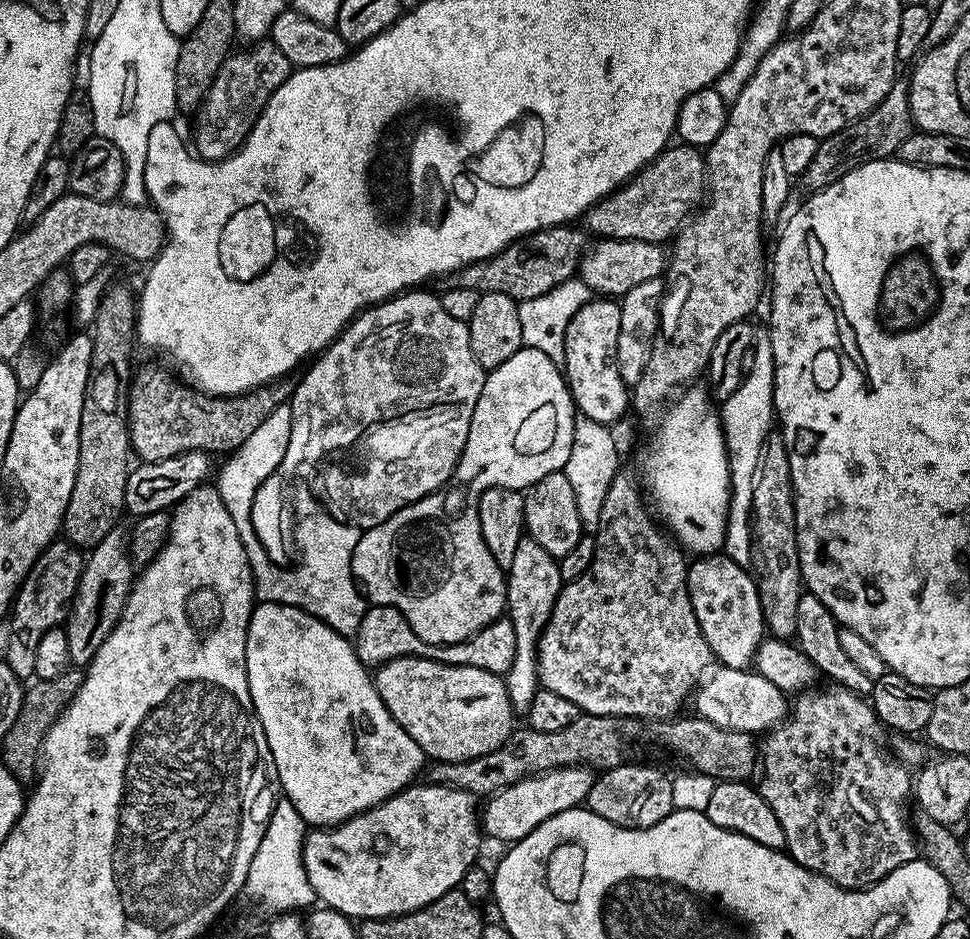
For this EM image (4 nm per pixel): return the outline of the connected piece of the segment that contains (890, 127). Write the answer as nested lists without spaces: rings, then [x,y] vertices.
[[[897,82],[892,85],[890,94],[886,94],[886,98],[882,98],[882,102],[875,108],[864,113],[859,120],[849,123],[836,135],[826,136],[820,140],[818,154],[814,154],[810,166],[806,166],[802,183],[808,190],[819,190],[833,184],[837,178],[844,175],[847,168],[857,168],[871,160],[887,160],[895,157],[898,146],[902,146],[902,142],[913,128],[907,83]]]

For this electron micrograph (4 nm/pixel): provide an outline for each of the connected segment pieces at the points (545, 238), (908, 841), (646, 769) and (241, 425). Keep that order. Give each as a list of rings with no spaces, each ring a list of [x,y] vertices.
[[[576,226],[543,228],[540,232],[525,236],[498,254],[473,264],[465,264],[458,271],[443,277],[443,287],[469,288],[479,293],[506,294],[517,302],[538,298],[554,290],[554,286],[562,286],[562,282],[571,280],[577,275],[580,260],[589,247],[590,240],[579,227],[578,229],[572,227]]]
[[[820,686],[799,693],[790,715],[759,741],[758,791],[782,822],[786,851],[792,859],[844,888],[871,888],[917,855],[913,825],[900,809],[913,791],[914,780],[908,777],[907,767],[884,749],[886,732],[871,703],[845,688],[824,687],[828,688]]]
[[[622,762],[616,768],[601,771],[593,779],[586,806],[598,814],[598,818],[606,818],[606,822],[614,822],[623,828],[649,828],[674,811],[673,802],[672,776],[669,773],[648,764]]]
[[[144,368],[130,381],[128,439],[131,451],[135,455],[137,452],[141,461],[158,462],[183,452],[231,454],[278,410],[278,406],[288,404],[296,389],[295,379],[281,378],[261,388],[251,388],[240,396],[210,396],[173,376],[164,368]]]

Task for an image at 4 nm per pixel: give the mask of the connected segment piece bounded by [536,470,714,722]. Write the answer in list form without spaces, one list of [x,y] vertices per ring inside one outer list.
[[[621,470],[617,472],[614,482],[610,482],[610,490],[606,490],[606,502],[602,502],[600,527],[596,529],[594,535],[596,549],[594,550],[591,573],[565,583],[561,587],[558,598],[554,602],[550,622],[544,627],[544,633],[540,636],[540,646],[536,650],[536,665],[540,671],[541,685],[554,690],[554,694],[562,694],[562,698],[570,698],[570,702],[574,702],[574,706],[578,706],[581,713],[590,716],[639,718],[645,722],[675,717],[681,711],[681,709],[679,710],[680,703],[687,696],[689,699],[693,695],[698,681],[713,667],[714,657],[702,630],[698,626],[698,618],[694,614],[692,603],[688,597],[688,564],[685,553],[675,539],[654,519],[653,513],[646,503],[641,481],[635,471]]]

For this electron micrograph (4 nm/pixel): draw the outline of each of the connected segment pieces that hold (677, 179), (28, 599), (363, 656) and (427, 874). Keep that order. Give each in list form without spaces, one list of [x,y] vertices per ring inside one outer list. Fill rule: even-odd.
[[[680,142],[677,145],[677,148],[665,148],[623,186],[590,206],[582,217],[583,227],[593,237],[606,240],[637,240],[655,244],[671,241],[680,231],[680,225],[701,207],[706,196],[705,153],[691,144]]]
[[[57,538],[41,552],[36,565],[16,593],[10,609],[10,619],[6,624],[9,630],[9,645],[6,646],[2,660],[10,666],[10,670],[14,670],[20,681],[31,681],[36,675],[34,661],[42,636],[67,621],[72,600],[78,590],[78,582],[84,573],[85,559],[85,553],[76,545],[69,544],[67,539]]]
[[[373,607],[365,611],[362,622],[354,637],[354,647],[358,658],[365,668],[375,670],[381,664],[397,660],[403,656],[427,657],[439,664],[461,664],[462,666],[478,666],[482,670],[490,670],[490,674],[504,676],[514,666],[514,654],[518,654],[518,642],[514,638],[512,621],[501,618],[490,622],[482,630],[478,630],[469,640],[457,644],[427,644],[414,634],[410,622],[394,608]]]
[[[416,782],[403,792],[397,792],[389,800],[383,800],[368,812],[359,812],[357,816],[351,816],[335,826],[320,826],[309,831],[304,838],[304,869],[306,878],[310,878],[310,886],[314,886],[317,901],[323,902],[327,907],[360,922],[389,920],[391,916],[404,916],[407,912],[417,912],[419,908],[425,908],[427,904],[433,904],[438,898],[442,898],[442,894],[459,889],[466,872],[480,860],[480,836],[482,837],[482,816],[478,811],[477,797],[466,790],[447,788],[444,784]]]

